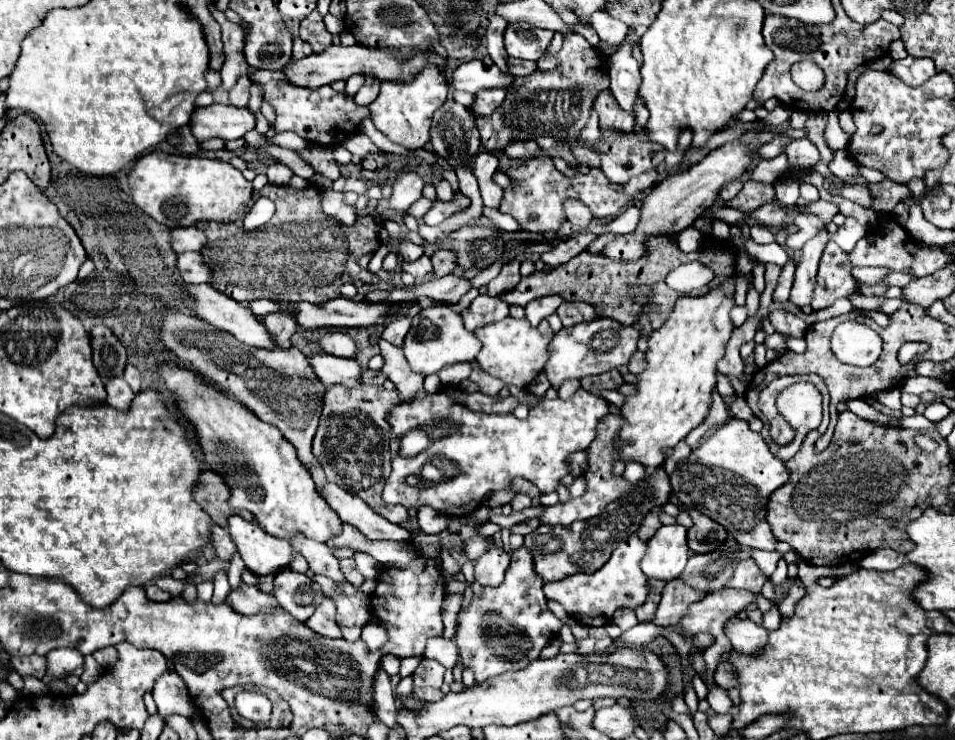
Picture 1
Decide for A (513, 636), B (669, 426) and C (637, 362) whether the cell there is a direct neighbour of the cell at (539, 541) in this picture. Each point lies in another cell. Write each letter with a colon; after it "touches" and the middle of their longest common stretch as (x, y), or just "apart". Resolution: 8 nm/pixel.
A: touches (533, 562)
B: touches (654, 468)
C: apart

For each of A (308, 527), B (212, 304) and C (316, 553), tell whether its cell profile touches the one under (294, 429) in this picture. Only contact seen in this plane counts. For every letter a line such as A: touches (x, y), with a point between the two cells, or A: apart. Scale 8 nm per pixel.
A: touches (272, 426)
B: touches (231, 334)
C: apart

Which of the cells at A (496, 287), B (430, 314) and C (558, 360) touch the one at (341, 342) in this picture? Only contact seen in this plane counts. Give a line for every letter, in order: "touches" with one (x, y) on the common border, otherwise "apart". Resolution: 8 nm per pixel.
A: apart
B: apart
C: apart

